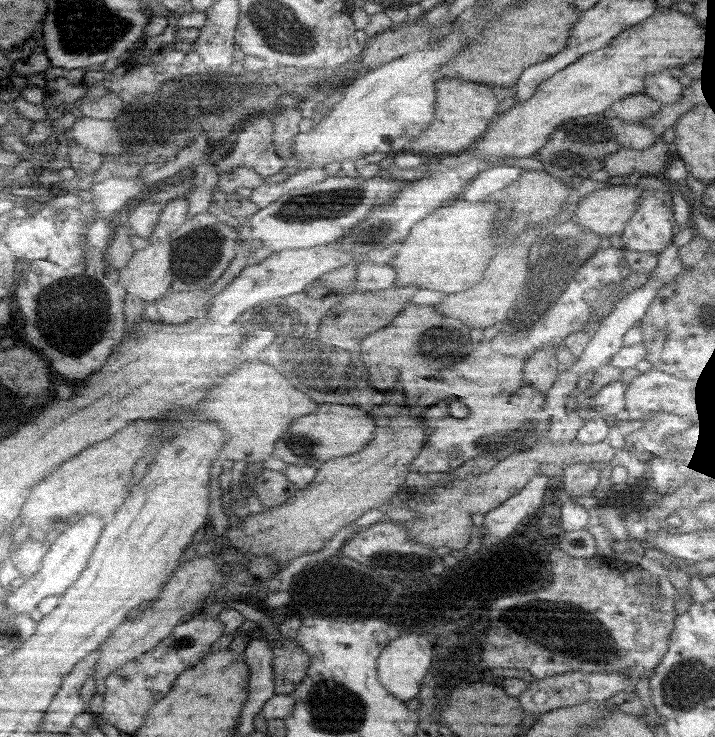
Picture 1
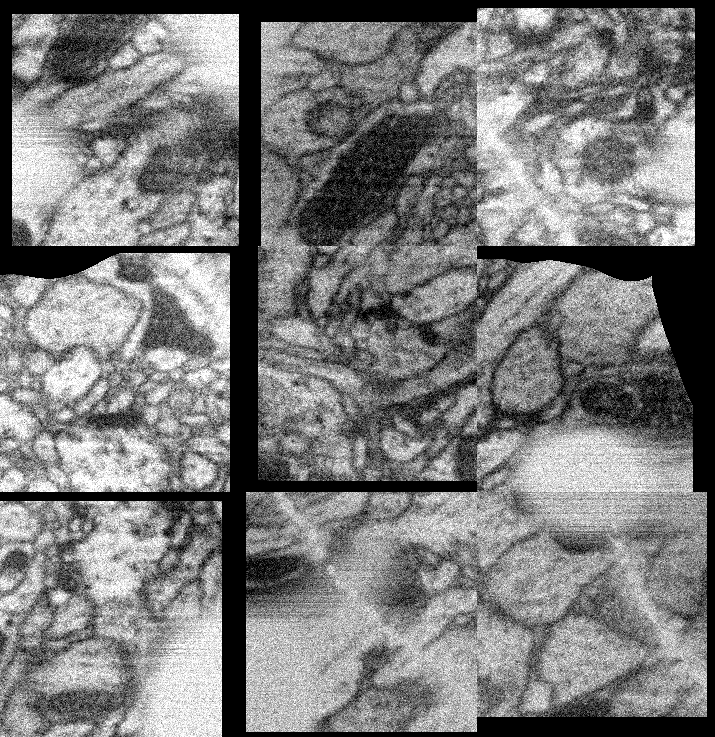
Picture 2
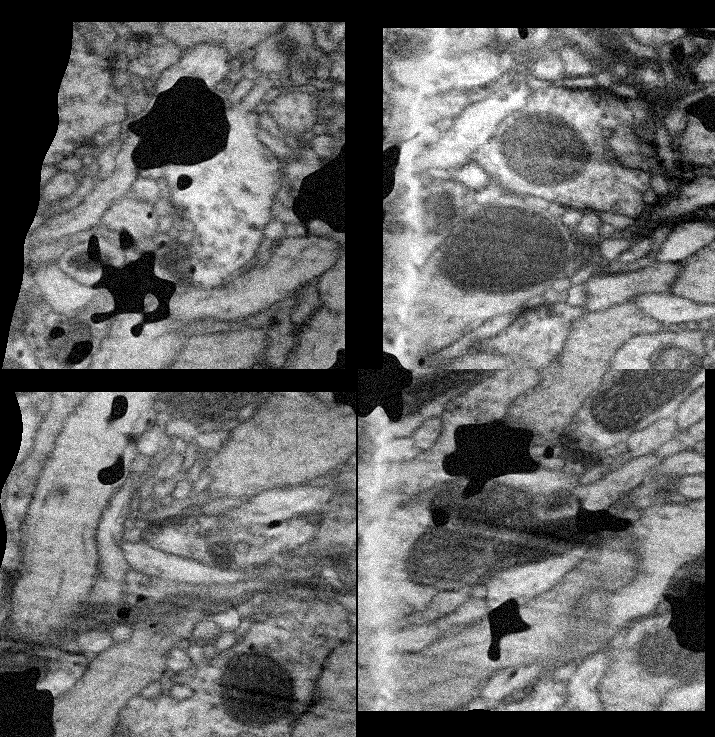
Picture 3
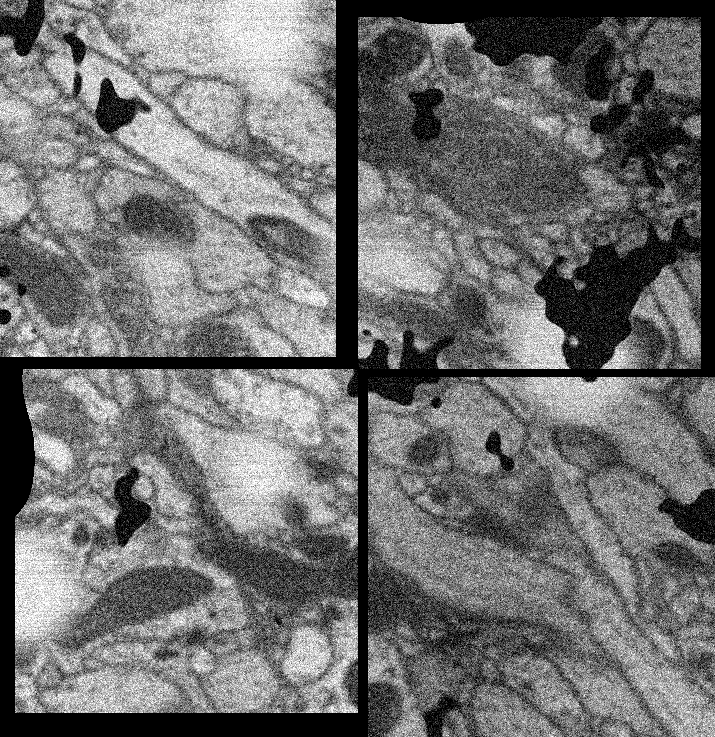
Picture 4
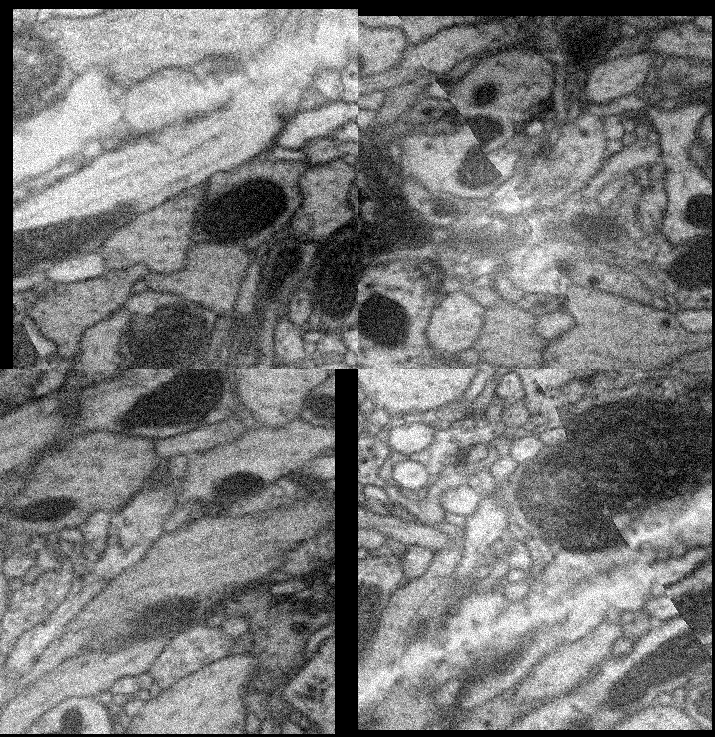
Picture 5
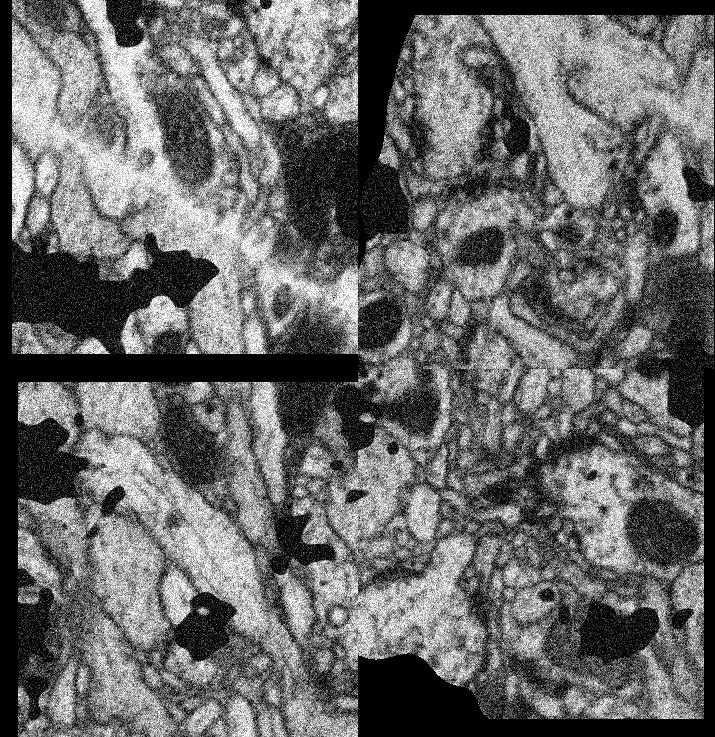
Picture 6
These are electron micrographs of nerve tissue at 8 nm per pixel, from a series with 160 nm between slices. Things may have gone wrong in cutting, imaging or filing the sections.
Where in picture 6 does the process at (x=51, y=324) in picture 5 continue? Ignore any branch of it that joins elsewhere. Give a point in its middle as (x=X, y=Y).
(x=83, y=230)

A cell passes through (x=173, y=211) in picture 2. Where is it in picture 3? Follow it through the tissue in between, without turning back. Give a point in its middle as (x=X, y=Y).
(x=446, y=604)

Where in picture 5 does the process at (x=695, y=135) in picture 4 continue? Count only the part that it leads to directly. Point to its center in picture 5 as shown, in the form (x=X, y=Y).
(x=410, y=440)

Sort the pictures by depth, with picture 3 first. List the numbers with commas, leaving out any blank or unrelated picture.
3, 2, 6, 1, 4, 5

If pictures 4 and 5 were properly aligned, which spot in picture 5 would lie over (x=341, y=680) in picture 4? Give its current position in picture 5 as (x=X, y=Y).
(x=426, y=333)

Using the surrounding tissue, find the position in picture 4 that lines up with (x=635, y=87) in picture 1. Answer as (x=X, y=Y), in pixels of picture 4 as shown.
(x=27, y=74)

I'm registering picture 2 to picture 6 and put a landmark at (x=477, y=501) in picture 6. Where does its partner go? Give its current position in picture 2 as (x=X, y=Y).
(x=89, y=428)

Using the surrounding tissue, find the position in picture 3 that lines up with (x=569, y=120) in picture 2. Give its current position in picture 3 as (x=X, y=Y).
(x=507, y=106)

